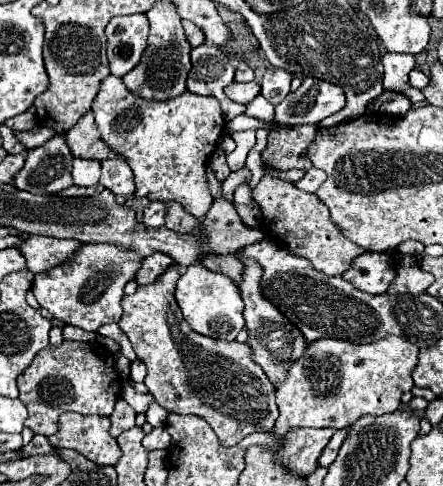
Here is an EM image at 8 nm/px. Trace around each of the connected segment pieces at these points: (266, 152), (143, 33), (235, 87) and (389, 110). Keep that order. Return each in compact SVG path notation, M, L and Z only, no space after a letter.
M312 124L286 130L270 130L268 146L262 150L262 162L276 170L310 170L312 162L308 158L308 146L314 142L314 136L316 126Z
M144 14L114 16L106 26L108 62L114 76L124 76L138 66L148 38L148 18Z
M232 82L224 88L226 96L234 102L240 102L240 104L248 104L250 100L254 100L258 94L260 94L260 86L256 82L246 82L246 84L238 84L238 82Z
M398 96L394 102L380 106L380 112L386 116L404 116L410 109L410 100L405 96Z

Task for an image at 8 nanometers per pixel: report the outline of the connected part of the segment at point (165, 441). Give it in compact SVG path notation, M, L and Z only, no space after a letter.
M154 428L148 436L142 440L146 450L156 450L156 448L168 448L170 446L170 434L166 434L164 428Z

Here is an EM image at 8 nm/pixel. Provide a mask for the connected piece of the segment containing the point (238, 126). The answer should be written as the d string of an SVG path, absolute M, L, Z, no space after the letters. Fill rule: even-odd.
M240 114L232 122L228 122L226 132L232 134L232 132L238 132L238 130L256 130L256 128L264 128L264 124L260 120L256 120L256 118L250 118L246 114Z

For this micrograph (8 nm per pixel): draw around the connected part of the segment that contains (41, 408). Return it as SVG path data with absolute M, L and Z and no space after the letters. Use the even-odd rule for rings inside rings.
M64 340L56 348L46 346L44 350L40 350L34 362L20 376L18 390L20 390L20 400L28 410L28 418L24 426L36 434L50 436L56 432L56 422L62 412L80 412L84 416L90 416L90 414L110 416L114 410L114 402L118 400L122 392L122 378L114 366L114 354L106 346L98 342L66 342Z

